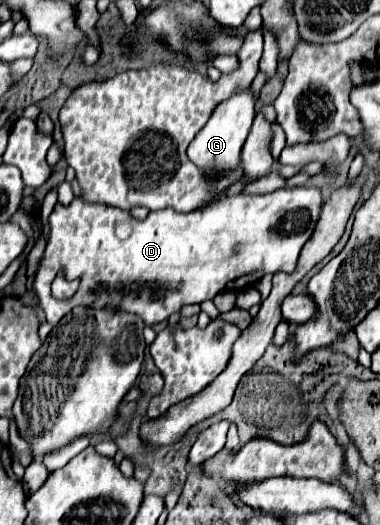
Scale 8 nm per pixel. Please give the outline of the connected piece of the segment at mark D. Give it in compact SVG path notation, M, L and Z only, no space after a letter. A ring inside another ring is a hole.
M294 186L294 188L282 188L282 190L276 190L272 194L238 194L238 196L226 196L218 202L214 202L212 206L204 208L204 210L196 210L196 212L188 212L188 214L182 214L182 212L176 212L172 208L166 208L166 210L158 210L158 212L150 212L144 220L132 220L132 226L134 226L134 232L132 236L126 240L126 242L120 242L116 236L114 236L114 226L118 220L124 220L124 214L120 208L112 208L112 206L104 206L104 204L94 204L94 202L88 202L88 200L82 200L82 198L74 198L72 204L66 208L66 206L60 206L56 204L52 214L50 214L50 240L48 240L48 246L46 246L46 252L44 252L44 258L40 262L40 268L38 268L38 274L36 274L36 280L34 280L34 288L36 288L36 294L40 296L40 306L46 314L46 320L54 326L64 314L68 314L74 306L92 306L92 308L100 308L100 310L126 310L126 312L132 312L132 314L138 314L148 326L154 326L162 320L168 320L170 314L174 312L180 312L182 306L186 304L200 304L204 300L210 300L214 298L216 294L224 292L224 290L242 290L244 286L254 286L264 274L274 274L274 272L294 272L296 270L296 264L298 264L298 256L300 256L300 250L302 246L308 242L308 238L312 236L314 228L316 228L316 222L318 222L318 216L320 216L320 210L322 210L322 194L316 186ZM58 270L64 270L66 272L66 278L68 280L80 280L80 288L78 292L74 294L74 298L70 300L56 300L52 298L50 294L50 284L54 280L54 276L58 274Z

